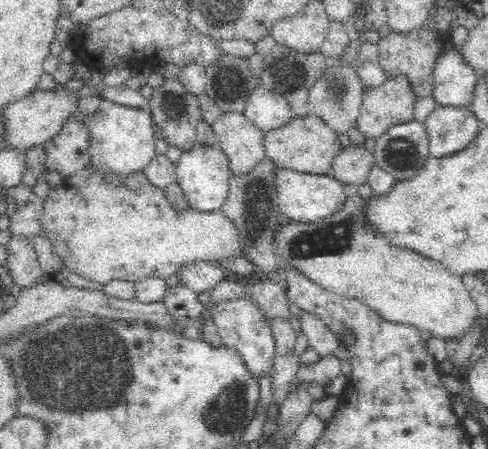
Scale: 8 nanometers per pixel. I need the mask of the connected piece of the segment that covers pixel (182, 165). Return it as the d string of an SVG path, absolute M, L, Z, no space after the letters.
M196 142L187 150L183 150L176 165L177 182L183 187L185 197L189 199L189 205L205 211L222 206L229 194L232 170L225 151L218 144L211 146Z

